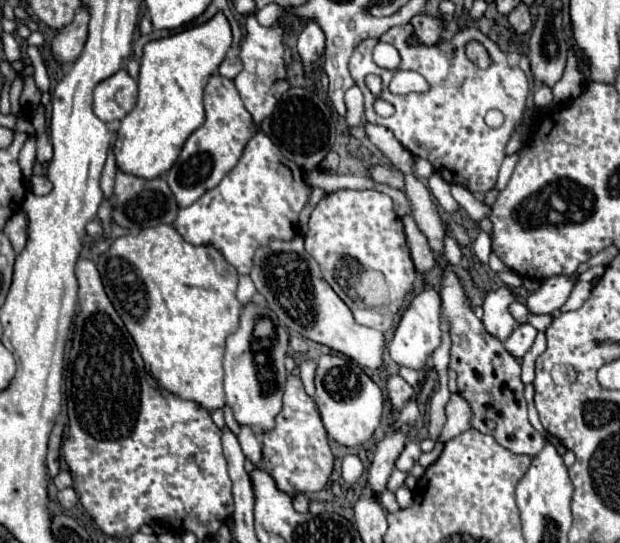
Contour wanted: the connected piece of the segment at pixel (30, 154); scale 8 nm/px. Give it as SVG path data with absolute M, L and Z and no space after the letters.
M29 134L25 146L21 148L21 154L19 154L19 164L21 164L23 176L25 176L25 186L27 188L31 188L29 178L31 178L31 166L33 166L33 162L35 162L35 136Z

